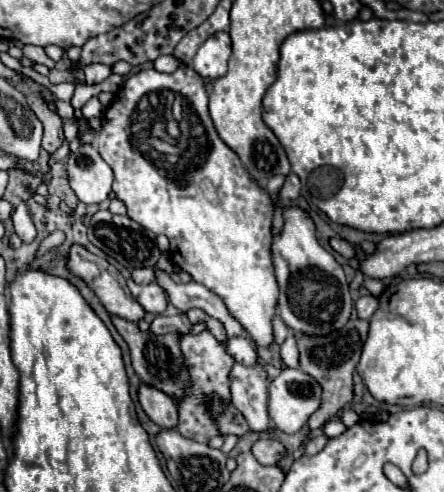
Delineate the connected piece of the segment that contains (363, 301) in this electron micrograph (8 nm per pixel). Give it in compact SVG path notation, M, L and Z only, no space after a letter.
M362 296L356 300L356 314L362 320L370 320L370 316L378 310L378 298L374 296Z

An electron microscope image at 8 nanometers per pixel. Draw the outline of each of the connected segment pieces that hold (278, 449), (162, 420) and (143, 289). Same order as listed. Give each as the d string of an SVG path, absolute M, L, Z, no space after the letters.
M260 438L260 440L256 440L252 444L252 454L256 456L256 460L260 464L272 464L272 462L278 464L282 460L284 452L286 452L284 446L280 442L276 442L276 440L264 440L264 438Z
M140 386L138 390L140 404L148 418L162 430L172 430L178 426L178 406L168 398L168 394L160 394L160 390L152 390L152 386Z
M128 280L128 288L132 292L132 296L140 302L140 306L146 310L146 312L152 312L152 314L162 314L166 310L166 292L156 284L156 282L150 282L146 286L140 286L136 284L134 280Z

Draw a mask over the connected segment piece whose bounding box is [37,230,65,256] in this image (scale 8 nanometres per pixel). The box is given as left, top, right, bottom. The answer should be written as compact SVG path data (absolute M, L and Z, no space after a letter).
M56 231L46 237L40 244L37 255L42 256L52 248L59 246L65 240L65 235L61 231Z

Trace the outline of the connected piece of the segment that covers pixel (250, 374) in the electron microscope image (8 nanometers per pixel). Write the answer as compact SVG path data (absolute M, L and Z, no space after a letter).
M240 366L230 368L230 398L234 406L244 414L252 432L266 430L270 426L268 418L268 396L266 396L266 370L264 366Z

